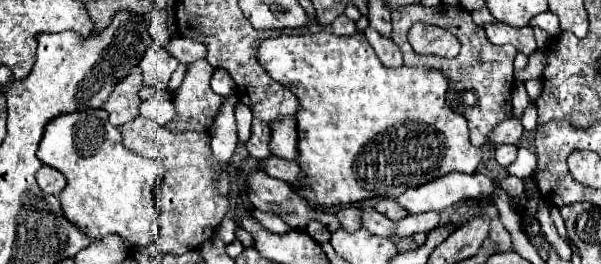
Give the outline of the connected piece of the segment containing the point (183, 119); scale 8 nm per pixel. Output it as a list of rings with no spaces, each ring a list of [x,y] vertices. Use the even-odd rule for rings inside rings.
[[[197,60],[187,66],[183,84],[175,90],[173,106],[177,116],[165,124],[171,130],[207,132],[223,104],[223,96],[213,92],[210,81],[215,69],[207,60]]]

